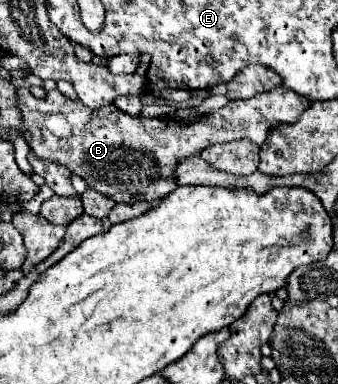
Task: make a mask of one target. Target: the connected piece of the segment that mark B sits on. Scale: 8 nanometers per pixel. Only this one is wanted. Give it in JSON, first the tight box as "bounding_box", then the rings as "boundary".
{"bounding_box":[18,87,308,203],"boundary":[[[278,87],[272,91],[258,93],[256,97],[244,99],[244,101],[230,101],[226,107],[202,117],[194,123],[176,123],[174,119],[144,119],[144,117],[132,117],[116,109],[114,105],[106,105],[100,109],[88,109],[80,101],[66,99],[58,89],[50,91],[46,99],[36,99],[28,89],[18,89],[18,107],[22,109],[24,117],[24,137],[34,151],[38,159],[54,161],[64,167],[68,167],[74,175],[80,175],[86,179],[88,187],[94,191],[104,193],[106,197],[112,197],[116,203],[132,203],[132,201],[158,201],[172,193],[176,189],[174,185],[174,167],[180,159],[200,153],[200,149],[206,149],[214,143],[228,143],[234,139],[252,139],[256,143],[262,143],[268,139],[268,133],[276,125],[298,121],[300,113],[308,109],[308,99],[292,93],[286,87]]]}

